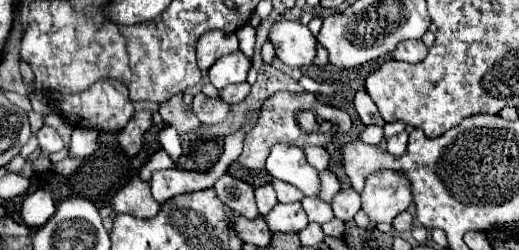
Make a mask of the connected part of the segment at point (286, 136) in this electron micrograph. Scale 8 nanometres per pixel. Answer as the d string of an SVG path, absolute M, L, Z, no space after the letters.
M277 92L277 94L273 94L271 98L267 98L263 102L261 118L259 118L257 126L251 130L251 134L247 134L247 138L245 138L243 150L241 156L239 156L239 164L245 166L245 168L263 170L273 142L283 142L283 144L305 148L305 146L325 146L325 144L329 144L335 138L333 132L327 132L327 134L307 134L307 132L303 132L299 128L299 122L297 122L297 112L301 112L301 110L311 110L319 120L329 120L337 132L349 132L351 130L351 118L349 118L349 114L345 110L321 104L315 98L315 94L309 94L309 92L303 92L303 94Z

